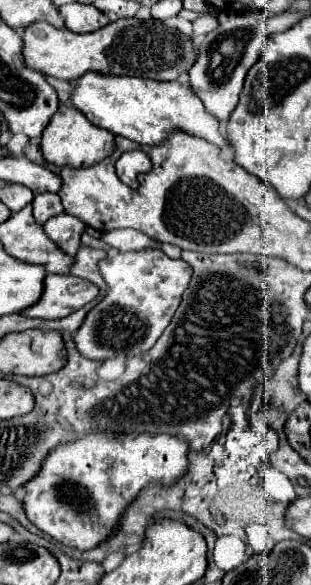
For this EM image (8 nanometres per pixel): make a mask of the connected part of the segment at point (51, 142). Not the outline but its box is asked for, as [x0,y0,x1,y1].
[42,107,114,167]

